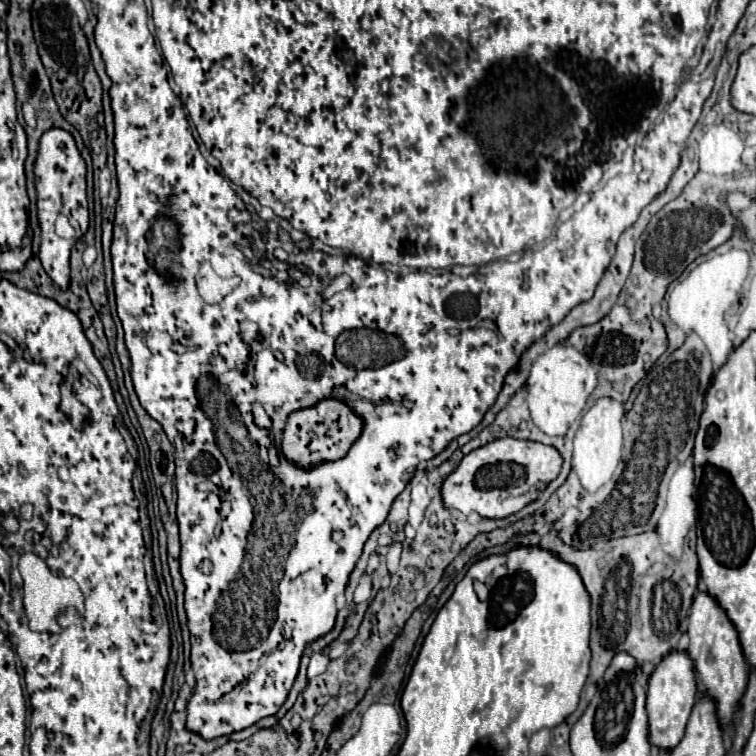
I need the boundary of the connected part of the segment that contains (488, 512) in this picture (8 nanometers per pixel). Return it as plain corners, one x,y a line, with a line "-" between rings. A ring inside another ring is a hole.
513,437
495,439
461,459
457,469
443,479
441,499
447,509
459,509
465,515
475,511
481,517
501,519
519,511
529,501
535,501
547,483
559,475
561,463
563,459
557,449
543,443

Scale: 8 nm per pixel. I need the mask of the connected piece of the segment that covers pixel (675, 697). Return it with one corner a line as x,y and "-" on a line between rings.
671,651
667,653
661,663
653,669
649,677
649,689
647,689
647,713
649,713
649,739
659,749
673,749
685,733
685,725
689,719
689,713
695,705
697,697
697,677
693,659
685,651

